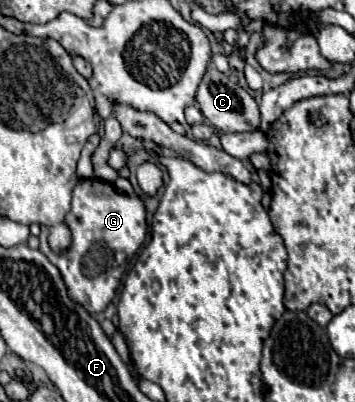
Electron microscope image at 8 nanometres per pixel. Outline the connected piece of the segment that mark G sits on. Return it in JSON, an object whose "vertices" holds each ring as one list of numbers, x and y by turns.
{"vertices":[[84,178,72,190,72,208,64,216,70,228,72,242,68,250,56,254,48,246,48,226,40,228,40,252,60,270,72,300,82,304,90,314,102,312,114,298,124,266,140,250,146,240,146,206,140,198,140,208,134,196,120,194,110,182,100,178]]}

